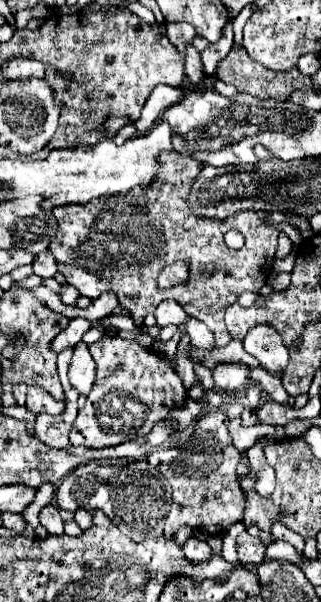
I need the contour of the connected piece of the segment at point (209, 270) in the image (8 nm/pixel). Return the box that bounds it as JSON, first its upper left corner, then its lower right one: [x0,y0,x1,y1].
[48,152,280,348]

